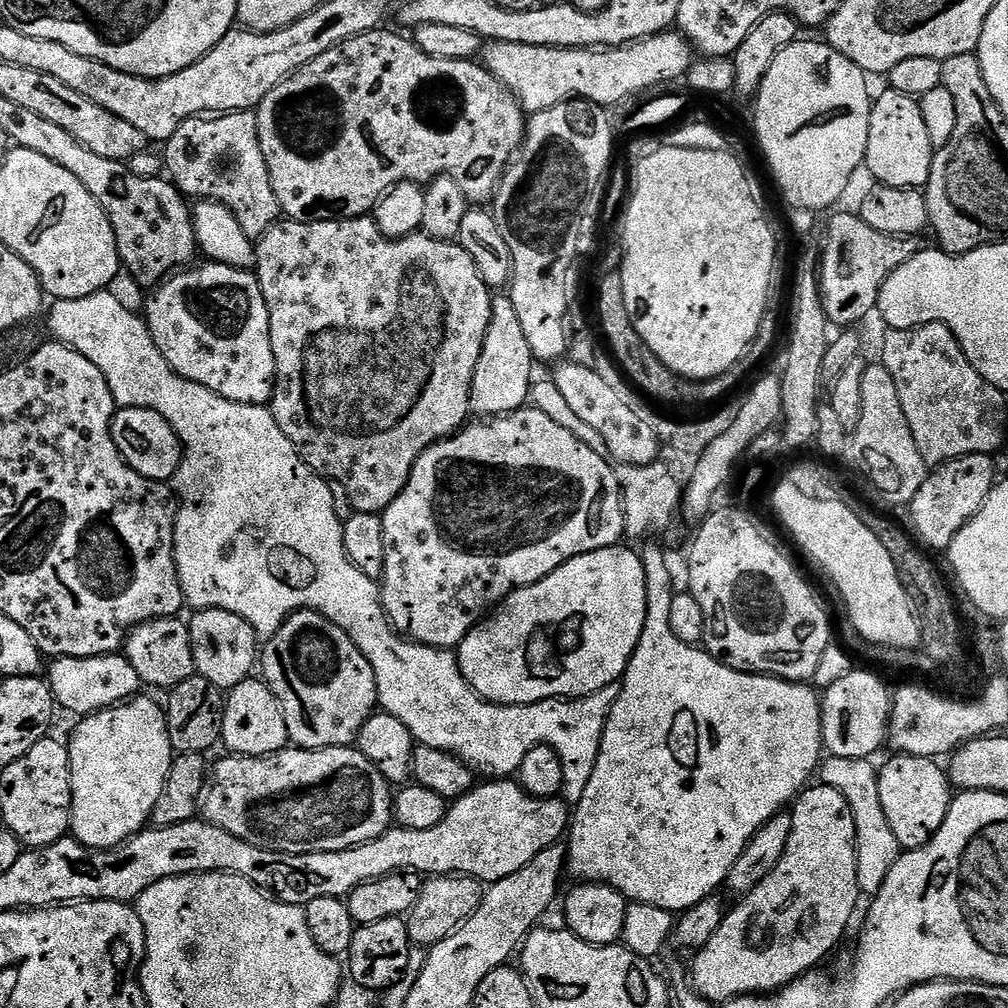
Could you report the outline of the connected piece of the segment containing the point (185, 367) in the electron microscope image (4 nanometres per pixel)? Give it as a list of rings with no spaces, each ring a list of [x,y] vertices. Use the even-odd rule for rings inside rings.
[[[204,262],[200,269],[192,266],[169,275],[153,292],[156,293],[149,298],[142,319],[148,326],[154,346],[158,346],[162,358],[176,375],[198,386],[206,386],[206,390],[230,402],[267,405],[271,401],[276,367],[270,346],[268,311],[262,290],[251,271]]]

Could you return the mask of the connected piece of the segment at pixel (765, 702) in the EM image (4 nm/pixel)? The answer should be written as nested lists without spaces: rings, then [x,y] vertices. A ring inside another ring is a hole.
[[[648,544],[640,552],[640,561],[646,574],[646,626],[628,668],[624,671],[619,685],[620,693],[608,715],[602,734],[602,746],[598,750],[598,762],[594,762],[594,774],[590,774],[590,782],[586,782],[586,790],[570,816],[570,827],[566,833],[566,868],[569,873],[573,872],[577,876],[577,881],[606,882],[612,888],[617,888],[629,902],[649,904],[679,914],[713,895],[717,891],[716,887],[719,884],[721,887],[727,881],[734,862],[738,862],[738,854],[746,850],[750,838],[754,838],[754,834],[758,834],[758,830],[766,826],[770,818],[785,811],[817,775],[822,763],[821,697],[807,683],[739,672],[727,668],[716,657],[708,655],[707,651],[684,644],[676,637],[674,630],[670,630],[670,602],[674,587],[672,588],[672,572],[668,569],[668,560],[664,557],[663,550],[656,544]]]

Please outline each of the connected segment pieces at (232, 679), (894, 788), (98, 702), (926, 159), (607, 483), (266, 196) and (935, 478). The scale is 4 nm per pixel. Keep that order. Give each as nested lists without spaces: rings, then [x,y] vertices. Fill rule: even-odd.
[[[205,608],[197,611],[188,624],[192,635],[192,653],[196,672],[210,681],[217,690],[230,690],[253,675],[252,667],[258,664],[258,637],[238,614],[230,614],[221,608]]]
[[[903,754],[891,758],[893,760],[878,772],[878,794],[882,798],[882,810],[886,810],[886,822],[890,822],[890,830],[894,830],[894,838],[898,838],[901,849],[921,848],[942,826],[953,802],[950,781],[935,759]]]
[[[57,656],[46,673],[48,687],[52,690],[53,701],[68,712],[77,712],[83,718],[100,712],[103,708],[115,708],[137,695],[142,688],[142,673],[130,666],[127,656]]]
[[[884,90],[880,97],[872,100],[864,164],[877,185],[923,189],[928,183],[933,155],[930,134],[926,134],[913,97]]]
[[[531,406],[519,408],[509,416],[472,423],[449,436],[447,440],[440,440],[437,444],[430,445],[414,462],[412,473],[402,494],[398,494],[398,498],[394,498],[394,502],[390,502],[388,509],[382,513],[384,574],[378,581],[380,605],[384,607],[389,624],[401,636],[431,648],[459,649],[468,631],[485,619],[486,613],[495,609],[496,605],[505,600],[511,592],[517,592],[520,588],[546,578],[570,558],[578,558],[594,550],[615,548],[621,543],[620,536],[625,535],[624,502],[616,482],[615,467],[601,453],[590,450],[590,446],[586,446],[586,442],[579,440],[570,430],[558,426],[556,422],[546,418],[542,410]]]
[[[255,111],[183,120],[163,148],[171,183],[185,197],[193,196],[193,201],[224,206],[246,235],[259,238],[281,219],[280,203],[270,186],[266,158],[262,158],[258,142]]]
[[[970,454],[957,460],[933,467],[925,475],[918,494],[914,494],[910,511],[915,535],[925,549],[943,553],[952,545],[952,540],[980,512],[980,507],[998,483],[992,456]]]

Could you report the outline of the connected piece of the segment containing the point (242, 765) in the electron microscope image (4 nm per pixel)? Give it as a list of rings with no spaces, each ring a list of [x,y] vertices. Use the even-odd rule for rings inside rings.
[[[289,746],[283,748],[281,752],[275,752],[274,754],[270,754],[269,756],[238,756],[235,754],[224,754],[224,757],[221,758],[220,761],[217,762],[216,765],[211,765],[210,768],[210,779],[206,784],[206,791],[202,796],[202,816],[203,819],[207,820],[208,823],[213,824],[214,826],[218,826],[222,830],[226,830],[226,834],[234,834],[234,838],[238,838],[242,842],[246,842],[250,846],[254,846],[255,848],[261,848],[262,850],[266,850],[267,852],[285,852],[286,854],[290,854],[291,856],[301,856],[302,854],[314,854],[315,852],[341,852],[342,850],[346,850],[347,848],[353,848],[354,846],[358,846],[359,844],[365,844],[366,842],[370,842],[374,838],[378,838],[381,834],[388,831],[389,828],[393,827],[394,817],[392,814],[392,805],[394,803],[394,792],[390,787],[388,779],[386,779],[381,772],[379,772],[374,765],[367,758],[362,755],[362,753],[357,750],[355,747],[349,746],[346,748],[297,748],[295,746]]]

